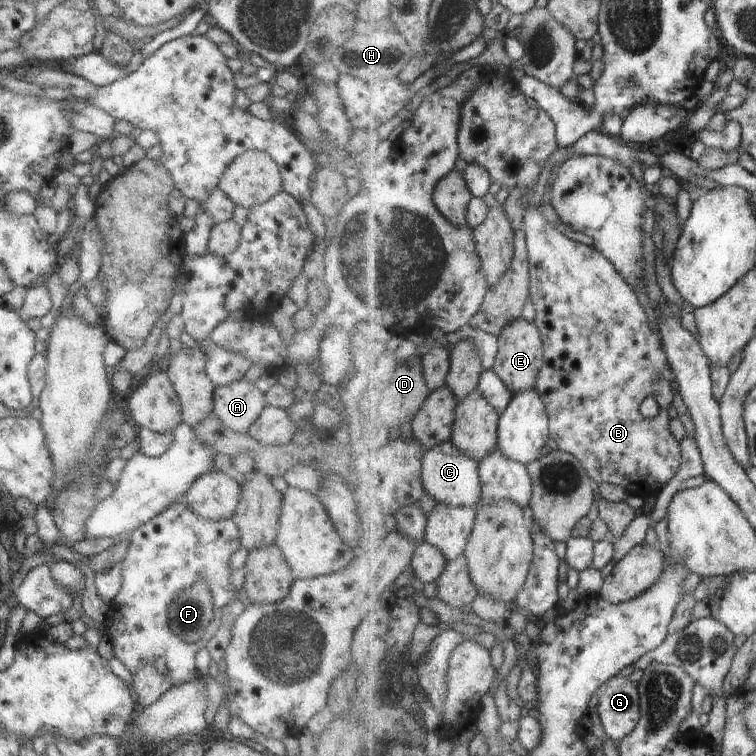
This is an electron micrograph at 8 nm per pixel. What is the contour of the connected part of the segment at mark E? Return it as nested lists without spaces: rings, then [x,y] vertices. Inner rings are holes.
[[[523,318],[512,322],[499,337],[499,346],[499,358],[494,370],[504,380],[514,396],[537,389],[545,362],[546,347],[543,335],[535,322],[530,323]]]

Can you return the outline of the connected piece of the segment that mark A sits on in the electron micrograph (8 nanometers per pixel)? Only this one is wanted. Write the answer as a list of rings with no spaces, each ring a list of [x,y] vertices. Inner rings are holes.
[[[244,379],[229,386],[216,387],[212,416],[236,433],[248,433],[267,407],[266,396],[256,385]]]

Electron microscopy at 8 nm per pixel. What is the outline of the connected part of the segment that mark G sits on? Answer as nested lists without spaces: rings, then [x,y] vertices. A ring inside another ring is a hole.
[[[612,678],[599,694],[598,713],[607,735],[616,744],[627,738],[641,720],[641,691],[630,678]]]

